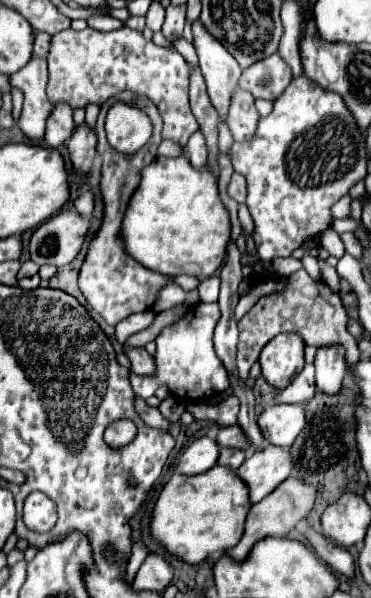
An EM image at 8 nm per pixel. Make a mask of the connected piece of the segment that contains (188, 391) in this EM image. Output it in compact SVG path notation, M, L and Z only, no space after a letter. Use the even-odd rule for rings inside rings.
M197 303L197 305L191 305L181 319L167 325L155 339L157 341L157 351L153 355L155 373L153 375L131 373L129 381L133 391L139 397L147 399L161 385L167 385L175 397L185 401L193 401L191 397L197 397L197 401L205 401L223 393L229 387L229 375L213 349L213 329L219 317L221 317L221 311L217 303ZM207 371L209 371L209 383L207 383Z

